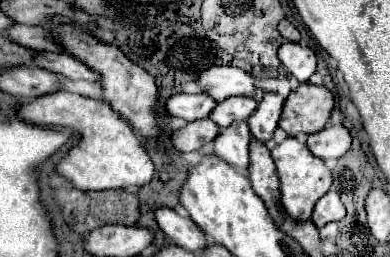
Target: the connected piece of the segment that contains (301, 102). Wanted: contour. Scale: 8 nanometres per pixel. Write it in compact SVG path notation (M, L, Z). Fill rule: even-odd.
M301 83L287 97L279 127L293 137L301 137L301 135L305 137L317 133L327 125L333 105L335 105L335 97L327 87ZM323 111L325 111L325 123L323 123Z

